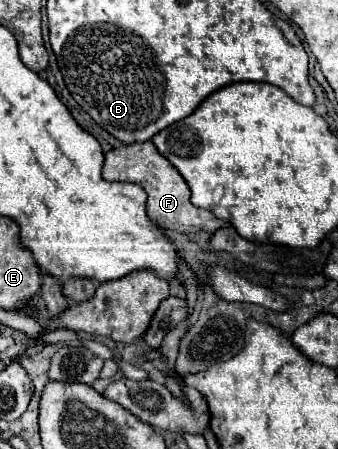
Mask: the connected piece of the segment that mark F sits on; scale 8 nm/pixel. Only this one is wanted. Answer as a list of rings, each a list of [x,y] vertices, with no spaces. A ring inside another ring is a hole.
[[[152,142],[128,144],[120,148],[112,148],[106,152],[106,160],[102,166],[102,178],[110,182],[134,182],[140,184],[148,194],[148,216],[164,230],[174,232],[198,232],[198,230],[218,230],[224,228],[226,222],[216,218],[210,210],[196,208],[190,202],[190,188],[180,172],[156,150]]]

